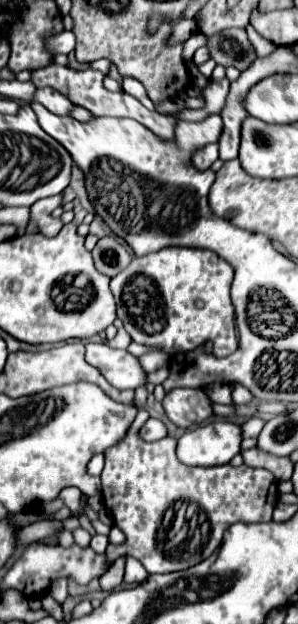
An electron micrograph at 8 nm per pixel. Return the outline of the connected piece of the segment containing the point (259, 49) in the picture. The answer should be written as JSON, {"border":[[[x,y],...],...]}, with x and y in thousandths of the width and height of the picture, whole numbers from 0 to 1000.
{"border":[[[832,40],[832,43],[826,43],[826,50],[832,50],[832,63],[839,63],[839,69],[852,72],[852,79],[859,79],[859,88],[866,88],[866,91],[913,88],[913,85],[933,79],[933,72],[919,75],[919,69],[899,69],[879,56],[866,56],[866,50],[859,50],[846,40]]]}

